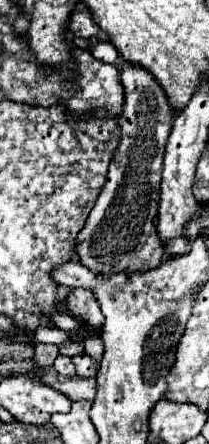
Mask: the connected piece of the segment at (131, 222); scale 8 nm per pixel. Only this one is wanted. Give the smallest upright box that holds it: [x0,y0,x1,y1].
[76,63,174,275]

